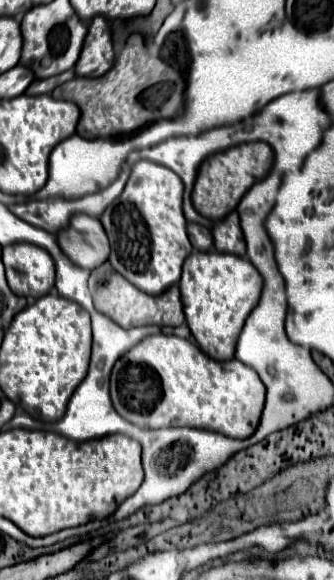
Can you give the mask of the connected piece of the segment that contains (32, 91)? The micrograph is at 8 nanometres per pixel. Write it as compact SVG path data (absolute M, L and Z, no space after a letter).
M67 70L67 72L61 72L59 76L51 76L51 78L43 78L43 80L33 80L31 86L25 90L25 94L29 94L29 96L47 94L47 92L51 92L55 86L59 86L59 84L63 84L63 82L67 82L67 80L71 80L73 76L75 76L75 72L73 72L73 70Z

